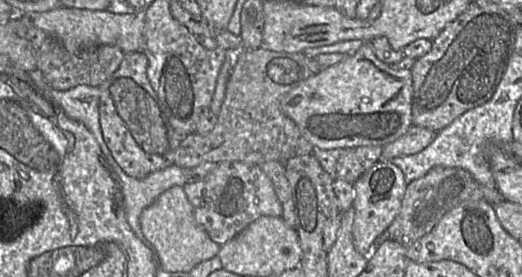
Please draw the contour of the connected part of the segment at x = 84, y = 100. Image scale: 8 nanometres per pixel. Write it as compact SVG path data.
M35 69L29 73L31 83L44 96L59 107L69 118L81 122L93 134L99 144L104 144L109 151L101 130L99 117L100 91L96 86L78 85L68 90L52 88Z

